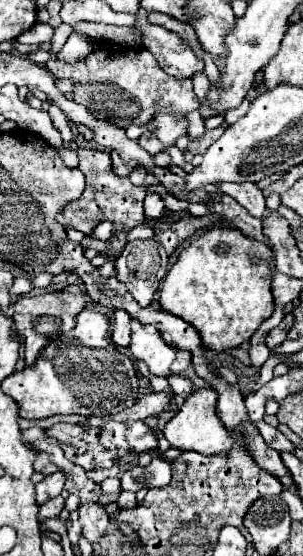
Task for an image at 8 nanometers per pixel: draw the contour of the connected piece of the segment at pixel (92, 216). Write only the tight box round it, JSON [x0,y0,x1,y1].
[57,149,147,257]

